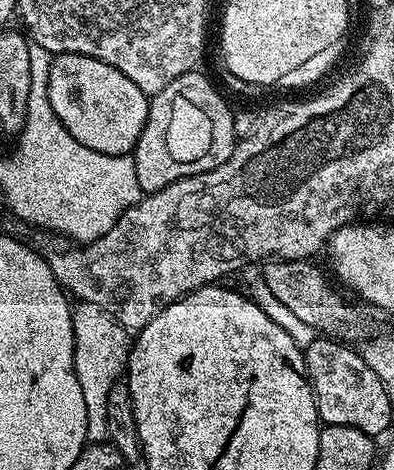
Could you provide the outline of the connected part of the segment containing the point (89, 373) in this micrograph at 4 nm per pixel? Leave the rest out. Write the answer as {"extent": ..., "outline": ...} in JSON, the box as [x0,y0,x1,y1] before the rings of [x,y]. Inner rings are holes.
{"extent":[73,301,131,443],"outline":[[[77,301],[73,311],[73,362],[79,387],[83,390],[83,403],[87,403],[87,438],[101,443],[108,438],[107,403],[111,387],[115,387],[126,376],[131,348],[130,330],[118,323],[112,312],[102,306],[86,301]]]}

